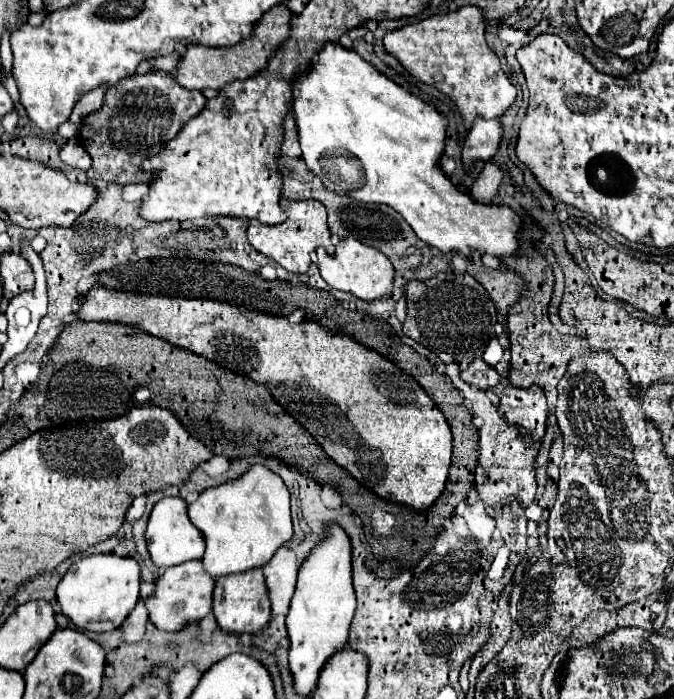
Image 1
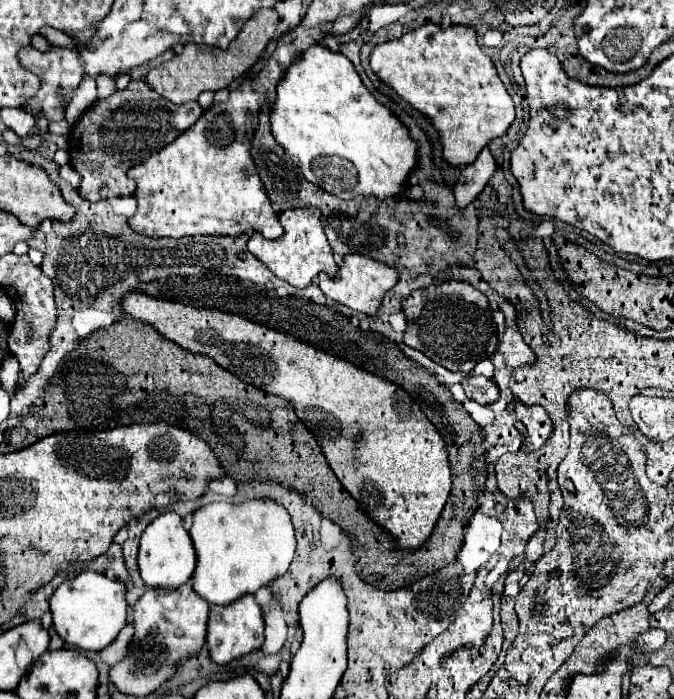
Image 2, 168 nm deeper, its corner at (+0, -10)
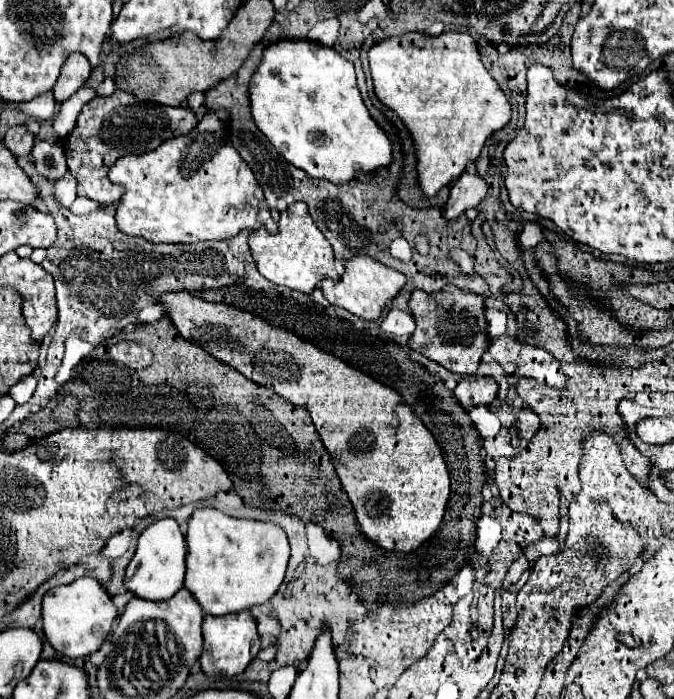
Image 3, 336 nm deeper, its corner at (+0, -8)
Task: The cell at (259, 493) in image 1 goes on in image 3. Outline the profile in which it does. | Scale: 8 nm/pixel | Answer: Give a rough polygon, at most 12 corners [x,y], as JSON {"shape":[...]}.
{"shape":[[217,508],[189,520],[185,588],[205,614],[267,602],[287,534]]}

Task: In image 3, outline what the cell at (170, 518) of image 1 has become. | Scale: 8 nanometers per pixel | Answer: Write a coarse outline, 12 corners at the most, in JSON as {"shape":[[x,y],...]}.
{"shape":[[175,518],[147,526],[125,572],[145,600],[183,588],[185,536]]}

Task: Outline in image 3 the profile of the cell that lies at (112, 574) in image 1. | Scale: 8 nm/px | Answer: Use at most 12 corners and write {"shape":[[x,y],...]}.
{"shape":[[91,576],[43,598],[43,632],[63,656],[97,652],[117,606]]}

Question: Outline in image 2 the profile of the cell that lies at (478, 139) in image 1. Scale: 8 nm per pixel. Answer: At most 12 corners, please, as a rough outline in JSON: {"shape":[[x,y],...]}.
{"shape":[[489,148],[461,170],[453,186],[457,208],[469,206],[495,172]]}

